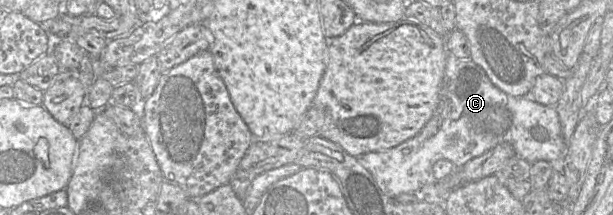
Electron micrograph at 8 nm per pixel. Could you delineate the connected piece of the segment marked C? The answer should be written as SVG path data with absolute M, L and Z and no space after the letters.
M447 52L437 105L423 128L415 136L393 148L368 152L356 158L373 175L382 192L395 198L401 194L415 192L422 186L437 181L432 173L436 161L447 159L459 168L502 143L510 144L516 156L531 164L539 160L553 162L562 159L567 148L555 106L539 104L529 96L509 95L496 87L485 71L471 59L459 59L451 52Z

